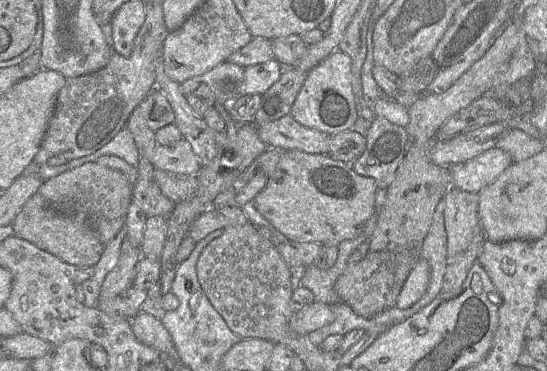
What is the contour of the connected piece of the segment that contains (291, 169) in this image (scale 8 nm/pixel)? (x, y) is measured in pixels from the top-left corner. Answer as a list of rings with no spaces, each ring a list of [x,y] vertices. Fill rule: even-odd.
[[[299,150],[281,151],[281,156],[265,188],[253,199],[255,208],[288,240],[315,242],[322,246],[338,246],[342,241],[357,237],[375,213],[375,181],[355,173],[350,164],[328,155]]]

